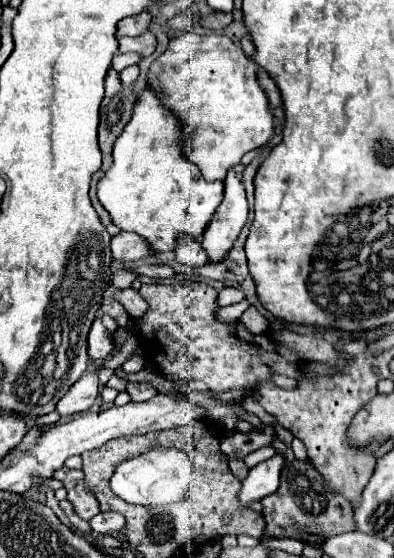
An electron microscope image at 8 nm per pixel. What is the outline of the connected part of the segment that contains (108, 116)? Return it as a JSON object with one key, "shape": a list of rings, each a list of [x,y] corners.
{"shape":[[[110,69],[108,75],[106,75],[106,95],[104,95],[104,101],[102,101],[102,109],[100,109],[100,127],[98,127],[100,151],[102,151],[102,157],[104,157],[102,175],[98,175],[98,177],[104,177],[104,173],[106,173],[108,167],[112,165],[112,147],[114,147],[114,141],[120,137],[124,125],[130,121],[134,101],[136,101],[134,91],[132,91],[130,87],[124,87],[124,85],[120,83],[120,75],[118,75],[114,69]]]}

